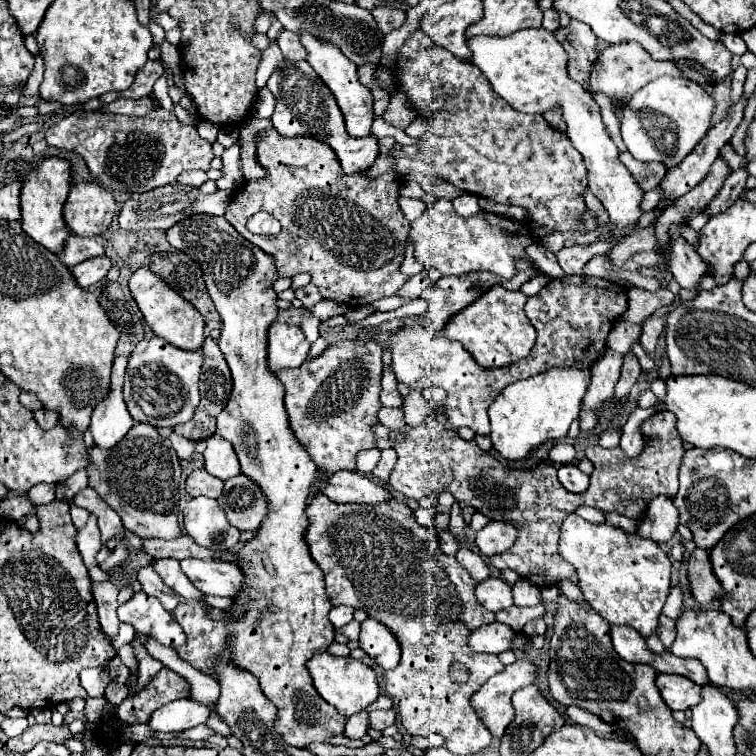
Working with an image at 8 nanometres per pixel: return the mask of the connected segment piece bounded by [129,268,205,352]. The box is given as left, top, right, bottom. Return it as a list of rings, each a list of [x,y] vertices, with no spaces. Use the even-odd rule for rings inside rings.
[[[141,268],[129,278],[129,288],[131,288],[131,294],[133,294],[139,310],[143,312],[145,322],[159,338],[165,338],[169,344],[173,344],[181,350],[193,352],[193,350],[201,348],[201,344],[205,340],[203,316],[185,298],[181,298],[177,292],[173,292],[157,274],[149,272],[149,268]]]

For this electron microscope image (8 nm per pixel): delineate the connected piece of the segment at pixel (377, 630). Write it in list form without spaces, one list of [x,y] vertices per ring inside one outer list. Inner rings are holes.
[[[367,618],[361,624],[359,646],[383,668],[393,670],[399,664],[401,646],[395,640],[395,634],[375,618]]]

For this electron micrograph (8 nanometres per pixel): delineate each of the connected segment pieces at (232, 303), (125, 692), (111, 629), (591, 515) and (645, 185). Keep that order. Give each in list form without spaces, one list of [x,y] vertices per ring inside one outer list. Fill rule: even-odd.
[[[191,216],[189,220],[181,220],[181,224],[175,224],[173,228],[167,230],[167,240],[169,240],[171,246],[175,246],[175,248],[179,248],[181,252],[185,252],[189,258],[193,258],[193,260],[201,266],[203,278],[205,278],[205,284],[207,284],[207,292],[209,292],[209,296],[211,296],[211,300],[213,300],[213,304],[215,304],[215,308],[217,308],[217,312],[219,312],[219,316],[221,316],[221,322],[223,322],[221,338],[219,338],[219,348],[221,348],[221,352],[225,354],[227,364],[229,364],[229,368],[231,368],[231,374],[233,374],[233,390],[231,390],[231,396],[229,396],[227,406],[223,408],[223,412],[221,412],[219,418],[217,418],[217,434],[223,436],[225,440],[229,440],[229,442],[233,444],[233,448],[235,448],[235,452],[237,452],[237,458],[239,458],[239,464],[241,464],[241,472],[247,474],[247,476],[251,476],[251,480],[257,482],[257,486],[261,488],[261,492],[265,492],[265,496],[269,496],[267,500],[271,500],[271,502],[269,502],[269,516],[265,518],[265,524],[261,524],[261,532],[259,532],[251,542],[247,542],[247,546],[245,546],[243,550],[239,550],[241,560],[245,560],[245,564],[241,564],[239,568],[241,568],[243,572],[247,572],[247,578],[245,578],[245,580],[247,580],[247,588],[245,588],[245,592],[235,600],[233,614],[237,616],[237,620],[235,620],[233,624],[221,624],[221,622],[211,620],[211,618],[205,614],[205,610],[203,610],[201,604],[187,604],[187,602],[183,602],[181,608],[175,608],[175,610],[173,610],[175,620],[183,626],[183,630],[185,630],[185,634],[187,634],[187,644],[185,644],[185,648],[177,648],[177,654],[179,654],[183,660],[187,660],[191,666],[195,666],[195,668],[199,668],[199,670],[203,670],[203,672],[207,672],[207,674],[213,676],[211,664],[213,664],[213,660],[215,660],[217,656],[221,656],[221,652],[223,652],[223,648],[225,648],[227,636],[233,634],[233,636],[235,636],[235,638],[233,638],[233,644],[231,644],[231,646],[233,646],[233,660],[235,660],[235,664],[239,664],[241,668],[245,668],[245,670],[249,670],[251,674],[257,676],[263,694],[277,706],[277,710],[279,710],[279,712],[277,712],[277,732],[285,738],[285,742],[291,744],[291,746],[297,746],[297,748],[307,748],[307,746],[313,744],[313,742],[323,742],[323,744],[325,744],[325,742],[329,742],[329,738],[333,738],[333,736],[345,736],[345,732],[343,732],[343,730],[345,730],[345,716],[341,716],[331,704],[327,704],[327,702],[319,696],[319,692],[317,692],[315,686],[313,686],[313,678],[311,678],[311,674],[309,674],[309,668],[305,666],[307,660],[311,660],[315,654],[325,652],[325,650],[329,648],[329,644],[335,640],[335,628],[333,628],[333,624],[331,624],[329,618],[327,618],[327,612],[331,610],[331,604],[329,604],[329,598],[325,596],[323,572],[321,572],[321,568],[313,562],[313,558],[309,556],[309,550],[307,550],[307,544],[305,544],[305,538],[303,538],[305,528],[307,528],[305,502],[307,502],[307,498],[309,498],[309,486],[311,486],[311,482],[315,480],[315,470],[317,470],[317,468],[315,468],[315,464],[309,460],[309,454],[305,452],[305,448],[301,448],[301,444],[299,444],[297,438],[293,436],[293,432],[291,432],[291,428],[289,428],[287,412],[285,412],[285,406],[283,406],[283,384],[279,384],[277,376],[267,368],[267,332],[269,332],[269,326],[275,322],[277,312],[279,312],[279,308],[277,308],[277,304],[275,304],[275,302],[277,302],[277,294],[275,294],[275,290],[273,290],[273,280],[277,280],[275,260],[273,260],[271,256],[267,256],[265,252],[261,252],[261,248],[249,244],[249,240],[245,240],[245,238],[243,238],[241,234],[237,234],[233,228],[229,228],[229,224],[225,222],[225,218],[217,218],[217,216],[213,216],[213,218],[211,218],[211,216]]]
[[[113,682],[113,684],[107,686],[105,696],[107,696],[107,700],[109,700],[111,704],[121,704],[121,702],[129,696],[129,688],[127,688],[125,684],[117,684],[117,682]]]
[[[93,582],[93,586],[91,586],[91,594],[95,598],[97,612],[99,612],[99,624],[109,638],[115,638],[117,628],[119,628],[117,592],[119,592],[119,588],[109,582]]]
[[[579,506],[577,508],[577,514],[581,514],[589,522],[603,522],[605,520],[603,512],[599,508],[591,508],[591,506]]]
[[[629,152],[621,154],[621,162],[625,164],[625,168],[633,174],[633,178],[637,180],[637,184],[641,184],[641,188],[647,192],[655,186],[659,186],[659,182],[663,180],[667,168],[663,162],[639,162],[635,160]]]

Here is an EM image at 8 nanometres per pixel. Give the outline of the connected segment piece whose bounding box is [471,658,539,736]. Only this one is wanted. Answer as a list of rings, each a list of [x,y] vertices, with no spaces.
[[[519,658],[497,676],[489,678],[471,698],[473,708],[485,720],[493,736],[503,736],[507,726],[513,722],[515,710],[511,704],[513,694],[529,684],[537,684],[539,668],[529,658]]]

